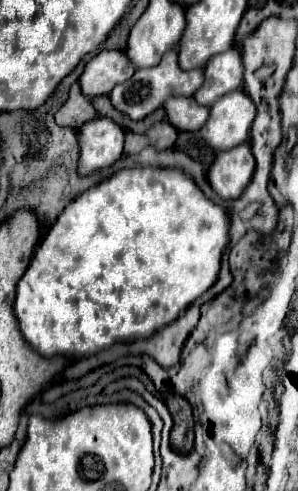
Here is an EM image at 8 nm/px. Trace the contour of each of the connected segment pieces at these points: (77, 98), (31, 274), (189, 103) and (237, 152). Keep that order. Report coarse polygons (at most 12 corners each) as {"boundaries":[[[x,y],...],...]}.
{"boundaries":[[[72,84],[56,124],[80,130],[98,114],[78,86]],[[126,168],[18,282],[42,356],[152,336],[216,282],[224,208]],[[186,96],[164,104],[176,130],[200,130],[208,108]],[[250,144],[216,154],[208,180],[218,196],[240,198],[256,162]]]}

